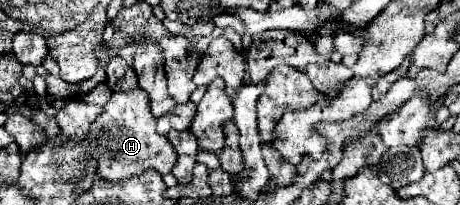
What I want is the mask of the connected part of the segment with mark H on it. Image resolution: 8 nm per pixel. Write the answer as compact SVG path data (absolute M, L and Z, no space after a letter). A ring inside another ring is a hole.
M135 88L127 92L115 92L105 104L105 112L93 122L91 130L91 140L95 140L97 174L113 182L131 178L149 168L157 170L161 176L169 174L177 154L167 136L157 134L155 124L157 120L149 110L149 98L145 90Z

